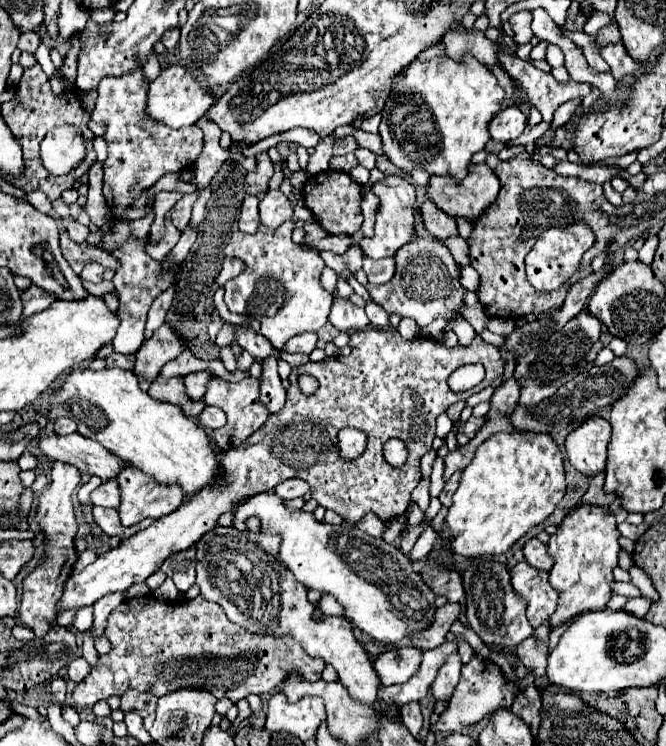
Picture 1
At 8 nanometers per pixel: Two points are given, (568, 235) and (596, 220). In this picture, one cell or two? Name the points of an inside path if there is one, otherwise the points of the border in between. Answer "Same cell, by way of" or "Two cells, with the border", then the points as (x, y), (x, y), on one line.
Two cells, with the border (524, 267), (527, 254), (544, 231), (555, 226), (584, 224), (594, 233), (595, 241), (591, 249), (583, 255), (580, 267)

